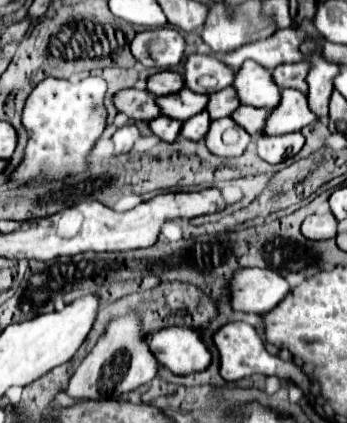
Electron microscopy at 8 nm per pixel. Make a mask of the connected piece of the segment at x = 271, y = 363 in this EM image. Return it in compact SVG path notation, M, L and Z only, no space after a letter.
M234 321L224 325L216 335L214 335L214 343L220 351L220 375L226 381L238 381L242 377L250 377L254 373L258 375L276 375L280 379L290 379L294 381L298 387L302 387L304 391L310 391L312 381L308 379L308 375L304 373L304 369L300 365L296 365L292 359L284 361L278 355L272 355L266 347L262 337L256 333L254 327L242 323L242 321Z

